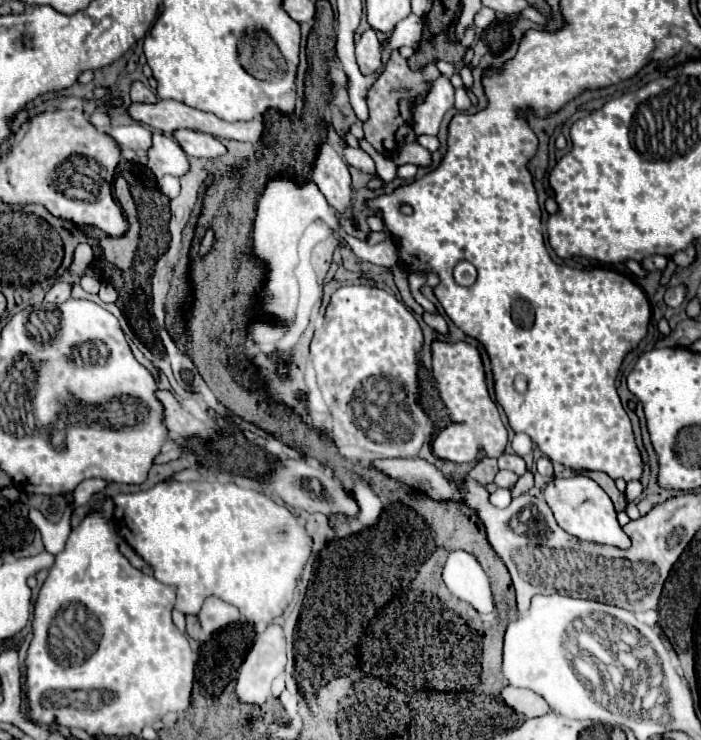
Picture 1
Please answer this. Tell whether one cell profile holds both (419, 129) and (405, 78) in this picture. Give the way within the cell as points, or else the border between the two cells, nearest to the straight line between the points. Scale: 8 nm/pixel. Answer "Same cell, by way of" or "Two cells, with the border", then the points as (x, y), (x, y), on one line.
Two cells, with the border (412, 123), (415, 108), (425, 101), (425, 96), (430, 92), (431, 86), (434, 84), (434, 81), (437, 81), (441, 77), (441, 74)

